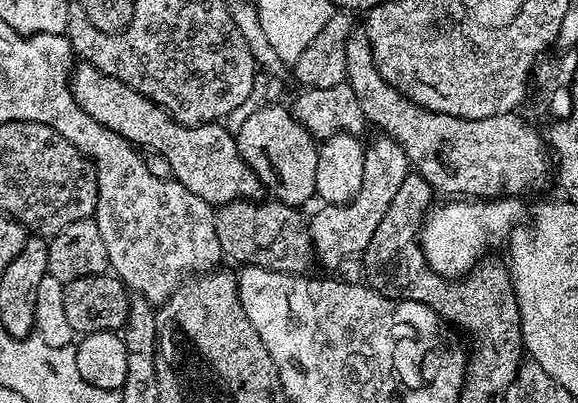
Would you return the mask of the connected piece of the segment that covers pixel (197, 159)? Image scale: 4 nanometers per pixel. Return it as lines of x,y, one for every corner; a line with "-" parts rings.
87,62
77,63
73,67
70,83
78,106
82,106
90,118
102,122
136,145
137,149
162,154
170,162
171,179
186,186
190,194
198,194
198,198
213,206
235,200
254,200
261,195
260,179
242,158
235,135
227,132
223,123
179,124
165,108
159,108
153,100
138,94
138,90
126,86
118,78
107,76

